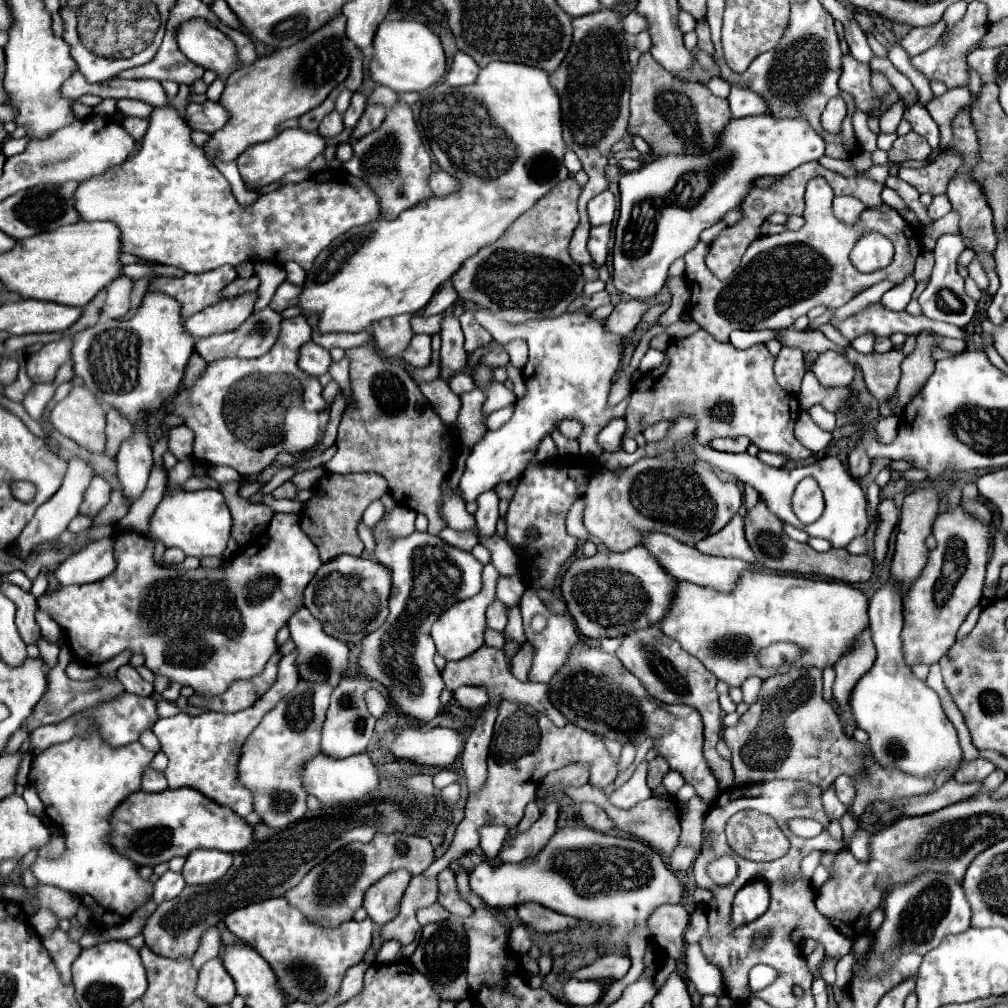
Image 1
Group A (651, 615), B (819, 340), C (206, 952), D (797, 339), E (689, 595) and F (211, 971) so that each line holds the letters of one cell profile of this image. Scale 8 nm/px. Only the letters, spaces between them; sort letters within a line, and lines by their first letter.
A
B D
C
E
F

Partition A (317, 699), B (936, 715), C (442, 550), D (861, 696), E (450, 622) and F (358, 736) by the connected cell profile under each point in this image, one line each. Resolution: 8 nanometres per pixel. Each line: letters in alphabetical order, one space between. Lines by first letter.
A
B D
C
E
F

